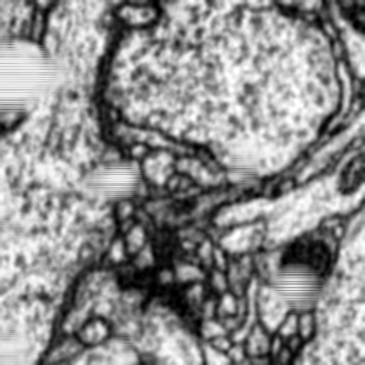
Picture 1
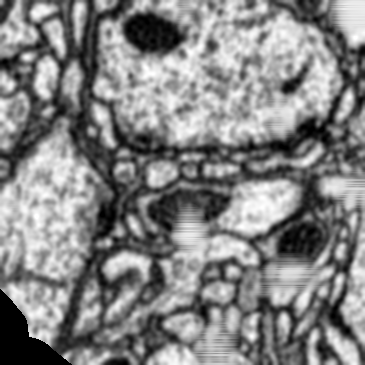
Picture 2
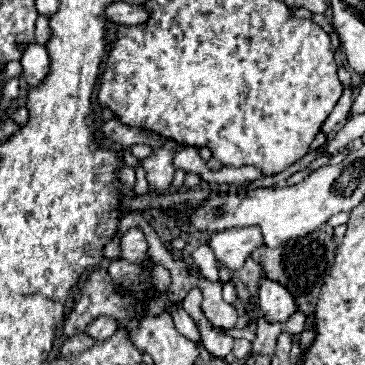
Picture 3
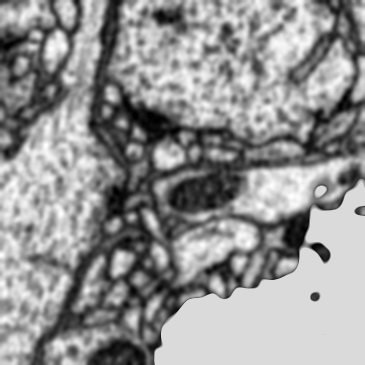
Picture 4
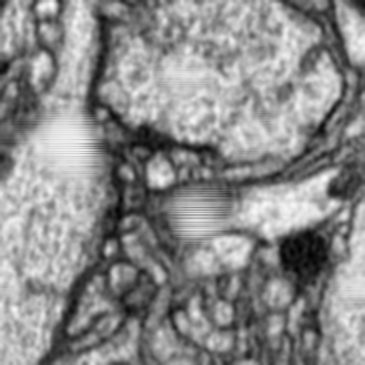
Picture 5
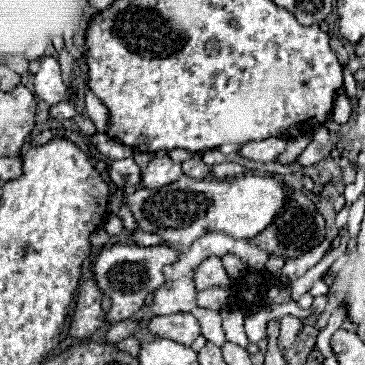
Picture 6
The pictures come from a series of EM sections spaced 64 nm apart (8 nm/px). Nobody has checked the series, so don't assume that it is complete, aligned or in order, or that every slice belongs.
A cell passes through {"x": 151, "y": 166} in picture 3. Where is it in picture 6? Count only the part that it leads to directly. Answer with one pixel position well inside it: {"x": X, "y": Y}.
{"x": 163, "y": 171}

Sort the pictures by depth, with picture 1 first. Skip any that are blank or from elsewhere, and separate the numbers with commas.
1, 3, 5, 4, 2, 6

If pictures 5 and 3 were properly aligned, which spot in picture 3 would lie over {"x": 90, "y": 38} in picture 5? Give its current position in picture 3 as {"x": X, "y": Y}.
{"x": 90, "y": 38}

